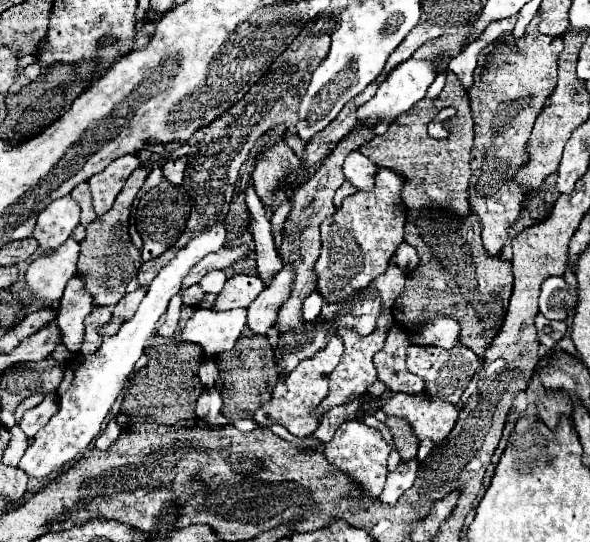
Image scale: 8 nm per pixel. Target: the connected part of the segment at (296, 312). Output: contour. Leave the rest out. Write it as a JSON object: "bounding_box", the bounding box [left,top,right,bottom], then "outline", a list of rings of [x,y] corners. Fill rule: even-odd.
{"bounding_box":[274,126,374,336],"outline":[[[362,126],[358,132],[352,132],[350,136],[346,136],[344,140],[340,140],[336,144],[336,148],[332,150],[332,154],[328,154],[328,158],[324,160],[324,164],[302,184],[296,188],[296,192],[292,194],[292,210],[288,212],[288,218],[284,222],[284,238],[282,238],[282,244],[278,246],[278,254],[280,254],[280,260],[282,264],[292,264],[296,268],[296,278],[294,278],[294,284],[292,284],[292,292],[288,296],[288,300],[280,306],[278,310],[278,320],[274,324],[274,328],[278,330],[278,336],[286,336],[294,330],[304,330],[308,324],[304,322],[302,318],[302,302],[304,298],[316,290],[316,270],[314,270],[314,264],[320,256],[320,224],[334,214],[334,204],[332,204],[332,198],[334,198],[334,192],[340,188],[340,184],[346,180],[344,174],[342,174],[342,164],[344,164],[344,158],[356,150],[358,146],[362,146],[364,142],[368,142],[370,138],[374,138],[374,132],[370,126]]]}

